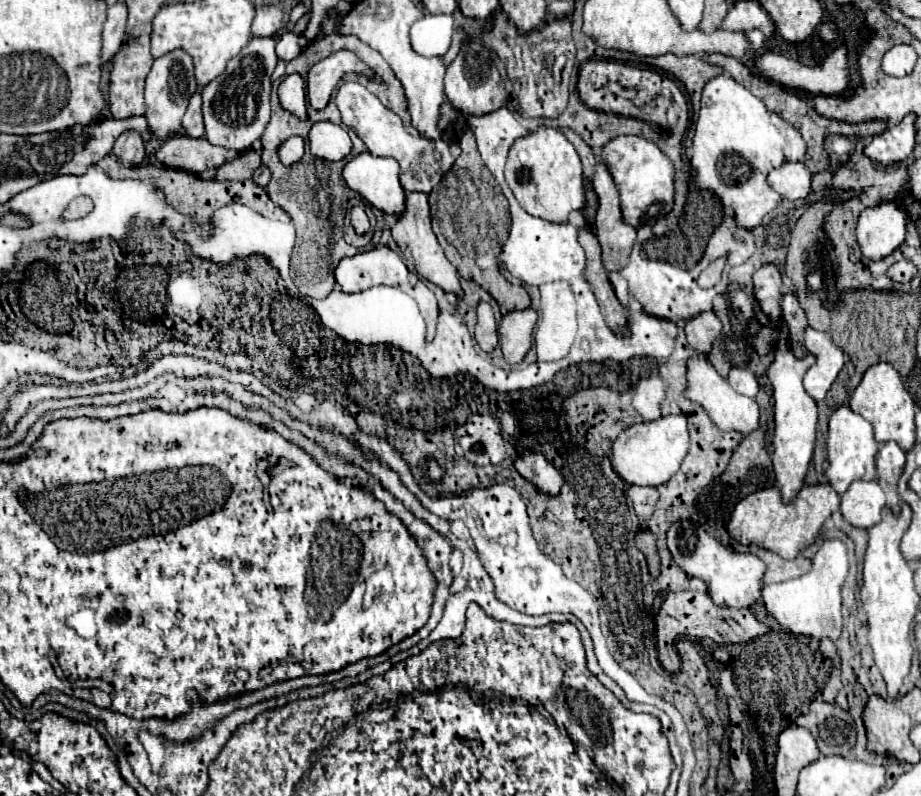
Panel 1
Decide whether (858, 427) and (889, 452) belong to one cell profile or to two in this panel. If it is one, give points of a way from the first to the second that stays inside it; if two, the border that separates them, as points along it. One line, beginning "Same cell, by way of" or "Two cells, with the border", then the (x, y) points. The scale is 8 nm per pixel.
Two cells, with the border (876, 480), (876, 454), (878, 453), (878, 450), (880, 450), (880, 446), (882, 446), (884, 442)

